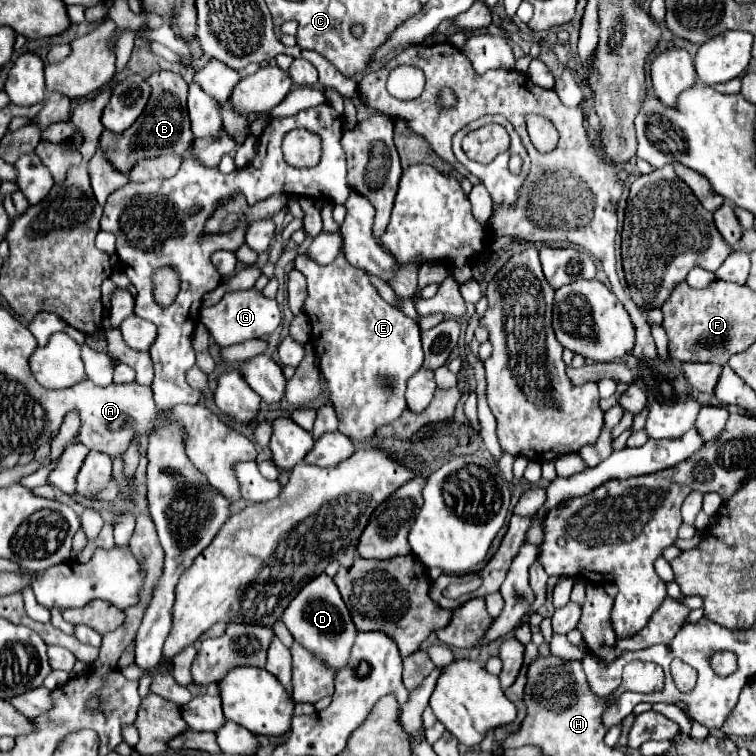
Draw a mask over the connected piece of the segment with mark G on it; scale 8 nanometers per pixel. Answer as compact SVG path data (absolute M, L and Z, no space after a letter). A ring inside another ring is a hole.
M252 287L246 291L228 291L216 305L202 309L200 321L208 327L218 345L236 345L240 341L260 339L272 333L280 325L280 309L276 299L268 299Z

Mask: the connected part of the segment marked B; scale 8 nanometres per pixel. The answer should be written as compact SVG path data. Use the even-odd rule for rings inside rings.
M156 71L146 81L152 87L152 91L144 113L124 133L112 133L104 129L100 135L100 145L106 157L110 157L112 165L122 169L124 173L132 169L138 157L152 157L152 155L156 157L162 153L186 153L186 147L190 147L194 139L186 109L186 95L188 95L186 81L170 71Z

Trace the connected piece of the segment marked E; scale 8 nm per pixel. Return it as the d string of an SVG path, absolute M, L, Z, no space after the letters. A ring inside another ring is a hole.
M306 253L294 259L294 267L302 271L308 281L308 295L304 299L304 311L312 325L312 345L318 355L320 373L324 375L326 387L330 391L330 401L338 415L338 431L350 441L360 443L372 439L382 425L394 423L406 409L406 383L422 367L424 353L420 347L420 327L414 319L390 307L370 283L362 269L352 267L344 255L338 255L332 263L320 265L312 261Z

